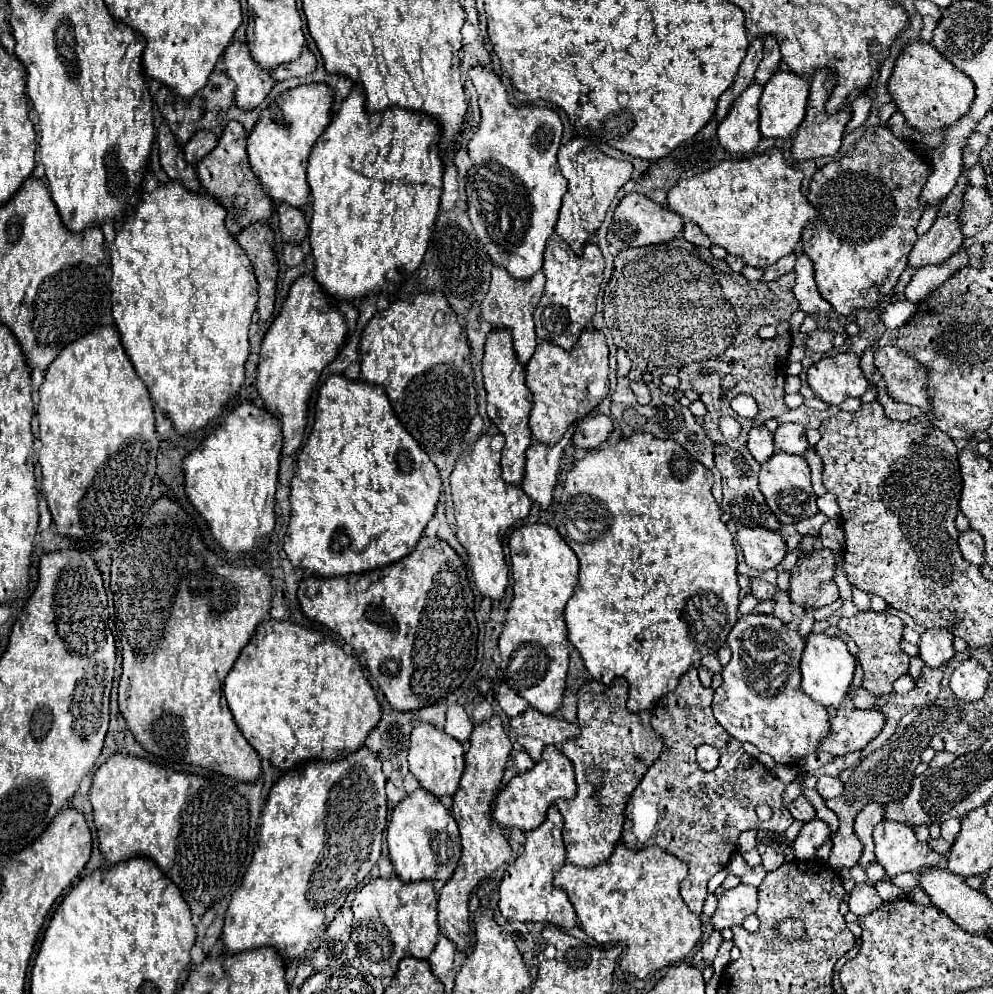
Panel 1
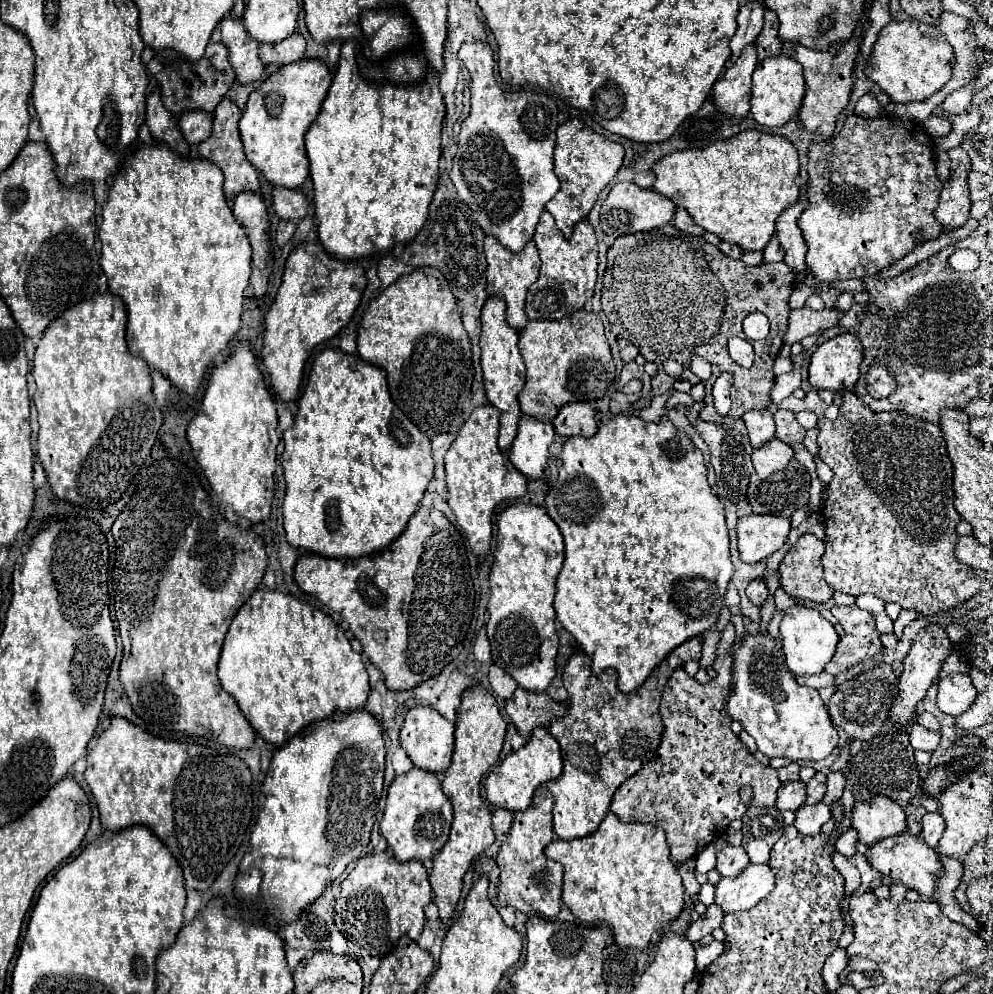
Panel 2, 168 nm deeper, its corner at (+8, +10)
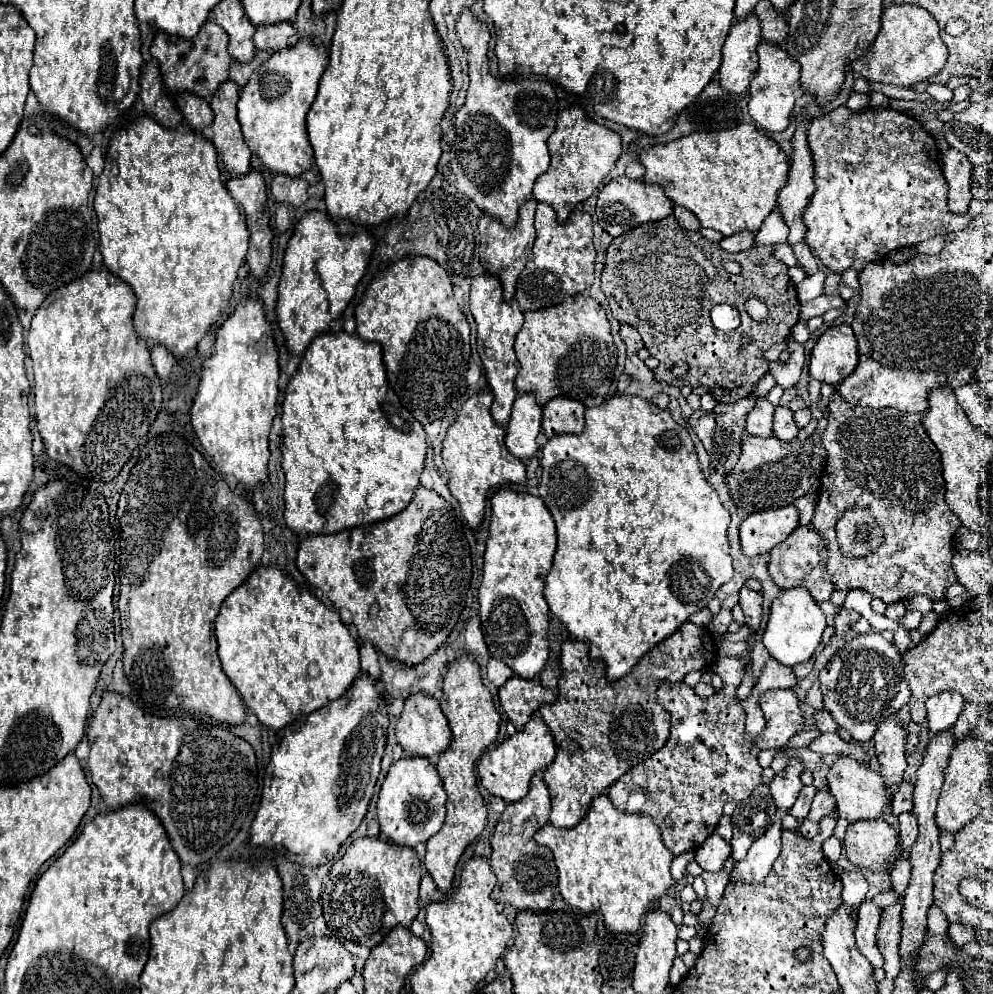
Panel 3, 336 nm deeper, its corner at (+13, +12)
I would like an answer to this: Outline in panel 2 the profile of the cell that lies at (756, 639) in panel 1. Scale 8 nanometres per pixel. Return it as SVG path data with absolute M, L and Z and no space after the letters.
M766 631L746 633L732 659L732 685L726 697L726 711L754 737L758 751L768 757L788 757L792 761L818 761L832 753L838 743L838 735L826 705L816 689L798 685L784 665L786 661L776 639Z

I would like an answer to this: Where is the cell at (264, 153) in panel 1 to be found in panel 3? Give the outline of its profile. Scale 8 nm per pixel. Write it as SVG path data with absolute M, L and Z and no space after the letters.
M303 37L295 45L273 53L261 67L257 67L239 95L237 109L245 143L263 161L263 165L275 173L297 177L313 163L305 117L317 95L317 83L327 63L329 55L323 41Z

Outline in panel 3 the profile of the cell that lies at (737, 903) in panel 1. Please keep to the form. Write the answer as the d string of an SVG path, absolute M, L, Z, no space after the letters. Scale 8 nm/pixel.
M775 821L767 829L767 833L761 835L751 845L745 859L741 859L735 865L731 873L731 881L737 881L737 879L743 879L747 883L763 881L763 877L767 877L767 873L771 871L771 863L775 863L775 859L781 853L781 831L783 831L781 821Z

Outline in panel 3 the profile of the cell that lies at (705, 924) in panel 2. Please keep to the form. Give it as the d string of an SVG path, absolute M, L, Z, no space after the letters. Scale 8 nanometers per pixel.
M727 857L727 861L725 861L725 865L723 865L721 871L717 871L717 873L707 873L707 871L703 871L703 873L701 873L701 879L703 879L705 885L707 885L707 901L709 901L711 905L719 905L719 897L723 895L723 889L727 887L727 881L729 881L729 875L731 875L735 863L737 863L737 861L735 861L733 857Z

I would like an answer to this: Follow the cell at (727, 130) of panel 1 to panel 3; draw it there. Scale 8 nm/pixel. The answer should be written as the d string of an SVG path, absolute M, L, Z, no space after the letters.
M755 13L733 19L733 27L723 45L719 81L731 93L745 93L757 71L757 43L761 27Z

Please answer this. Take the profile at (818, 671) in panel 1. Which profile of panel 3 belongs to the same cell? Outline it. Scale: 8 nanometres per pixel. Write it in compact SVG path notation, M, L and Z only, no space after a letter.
M805 587L781 589L771 603L769 621L763 633L763 645L767 647L771 657L775 657L779 663L793 667L797 663L811 659L811 655L819 647L825 627L827 627L825 613L819 609L817 601L811 597L811 593Z

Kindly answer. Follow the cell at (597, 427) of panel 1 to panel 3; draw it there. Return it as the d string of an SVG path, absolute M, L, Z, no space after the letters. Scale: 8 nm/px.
M553 397L543 405L541 429L547 437L559 433L581 433L585 427L583 403L567 397Z

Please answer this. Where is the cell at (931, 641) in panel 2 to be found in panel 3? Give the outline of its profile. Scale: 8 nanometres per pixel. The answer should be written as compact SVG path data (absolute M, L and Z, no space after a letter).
M897 715L881 723L873 737L879 761L879 775L883 777L883 783L889 793L899 787L899 783L903 781L903 771L907 767L905 761L907 729L903 729L895 719Z

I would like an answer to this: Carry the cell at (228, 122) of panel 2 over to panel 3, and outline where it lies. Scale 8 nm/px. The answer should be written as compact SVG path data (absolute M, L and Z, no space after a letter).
M225 81L223 85L219 85L219 89L215 91L213 99L211 99L211 109L215 113L215 119L211 125L207 125L203 129L203 135L215 145L217 149L217 157L219 157L219 169L221 173L225 173L227 177L239 177L249 173L251 165L251 151L243 139L241 133L241 125L237 121L237 97L239 97L239 85L235 81Z

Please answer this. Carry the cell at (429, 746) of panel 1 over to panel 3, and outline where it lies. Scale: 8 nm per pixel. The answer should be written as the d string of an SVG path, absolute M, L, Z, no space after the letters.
M413 693L405 699L403 713L395 725L395 735L407 755L411 757L419 755L419 757L429 757L429 759L443 753L451 741L451 729L447 725L447 717L443 715L439 707L439 701L433 695L425 695L425 693Z

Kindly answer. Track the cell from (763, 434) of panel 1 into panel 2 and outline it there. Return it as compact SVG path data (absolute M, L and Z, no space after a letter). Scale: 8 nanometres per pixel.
M768 409L762 411L746 411L742 417L746 429L748 429L748 439L754 449L762 447L774 437L774 419Z

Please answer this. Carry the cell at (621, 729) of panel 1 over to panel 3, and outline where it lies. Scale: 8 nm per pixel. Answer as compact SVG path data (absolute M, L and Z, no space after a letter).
M685 621L673 635L645 653L625 677L607 681L605 663L589 659L589 645L583 641L565 641L561 645L563 673L557 701L539 709L557 743L553 763L543 769L551 793L549 821L555 827L575 827L597 795L607 793L611 783L667 743L671 715L657 701L661 681L683 683L687 673L701 671L715 655L717 645L711 631Z

